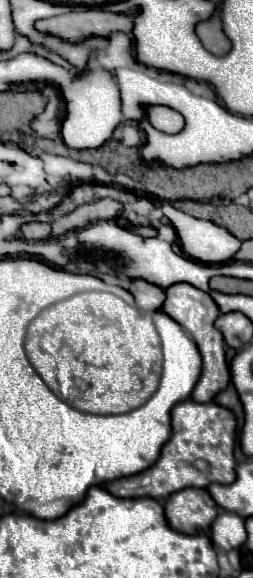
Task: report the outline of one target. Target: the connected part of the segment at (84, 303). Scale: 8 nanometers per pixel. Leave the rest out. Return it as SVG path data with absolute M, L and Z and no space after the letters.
M83 292L45 308L29 324L25 352L55 396L89 414L123 414L139 408L157 390L163 366L151 312L129 306L109 292Z

